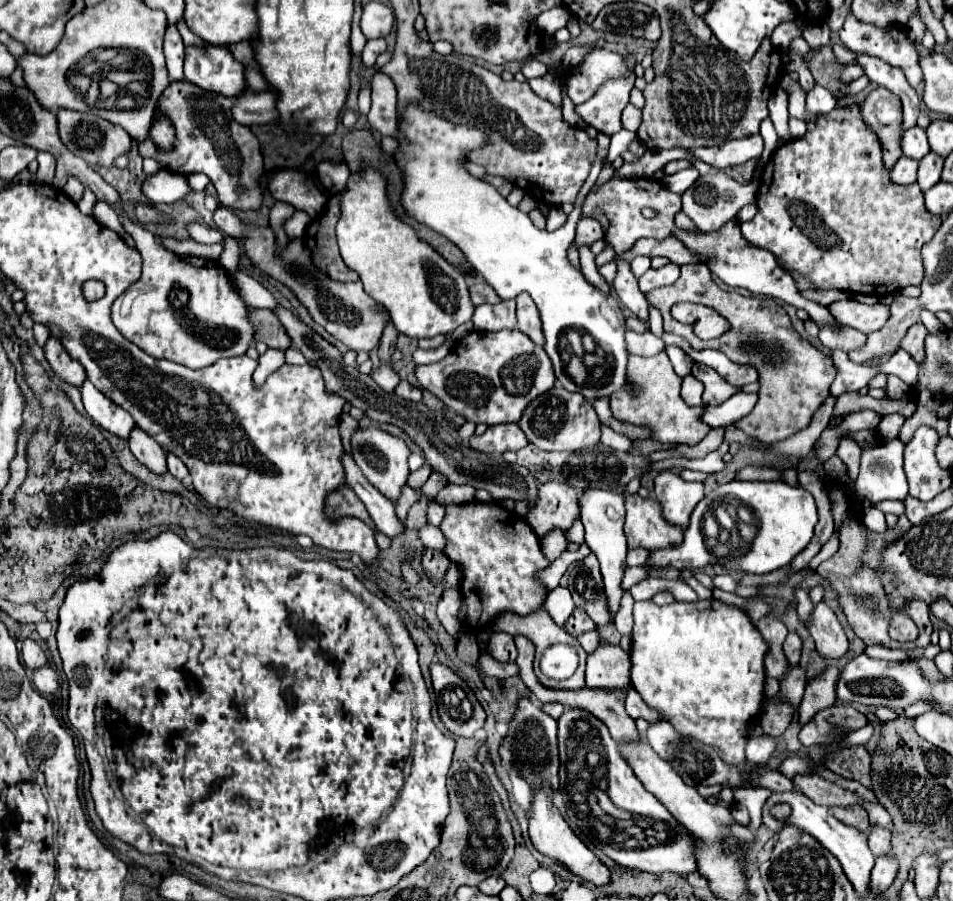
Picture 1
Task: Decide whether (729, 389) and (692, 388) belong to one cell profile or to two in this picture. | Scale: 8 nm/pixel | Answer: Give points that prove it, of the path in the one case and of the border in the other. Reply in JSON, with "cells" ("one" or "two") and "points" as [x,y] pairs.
{"cells":"two","points":[[693,376],[703,383],[704,392],[702,395],[702,399],[704,402],[704,407]]}

